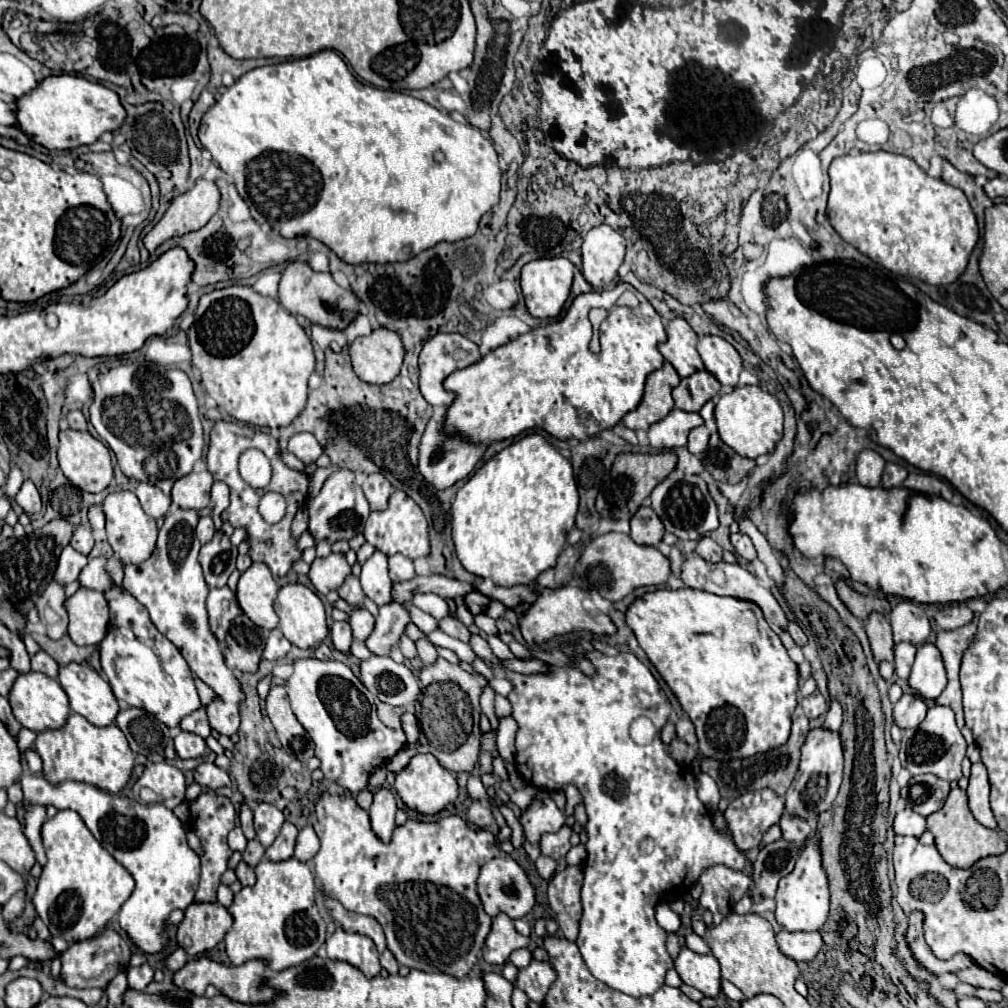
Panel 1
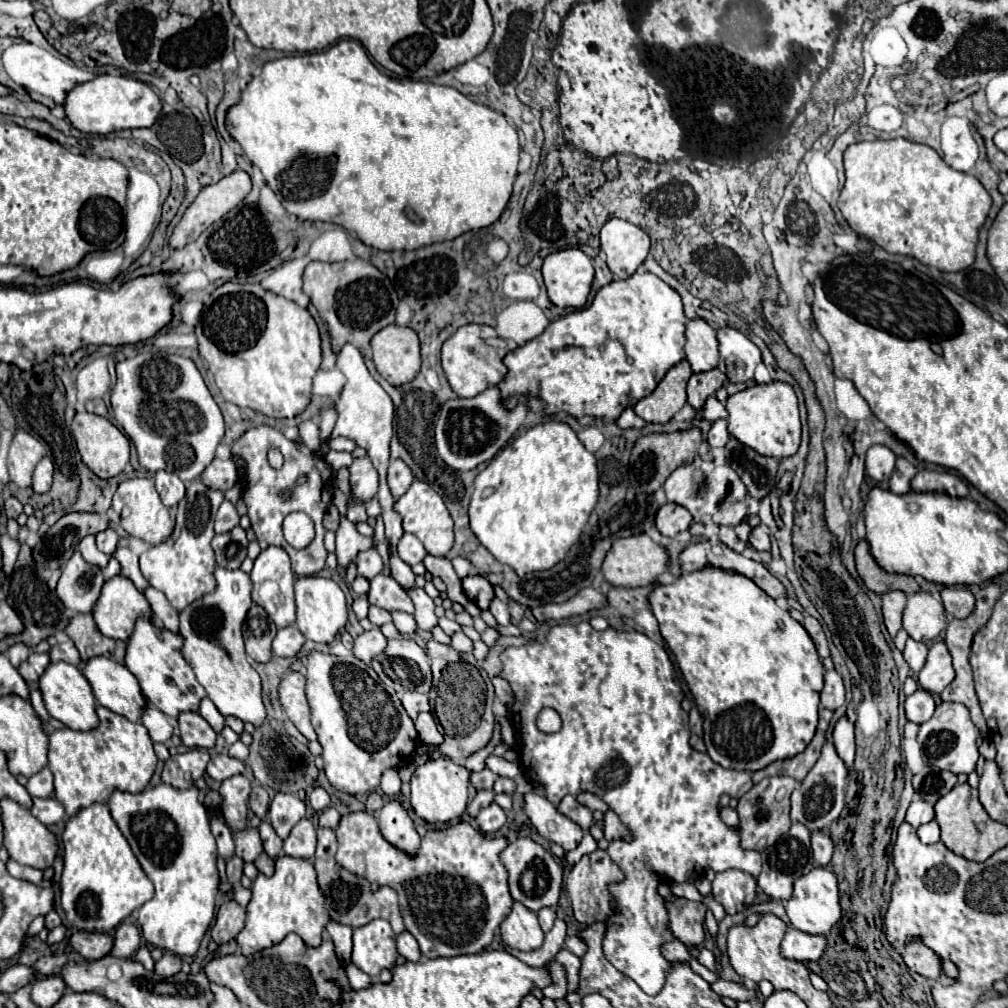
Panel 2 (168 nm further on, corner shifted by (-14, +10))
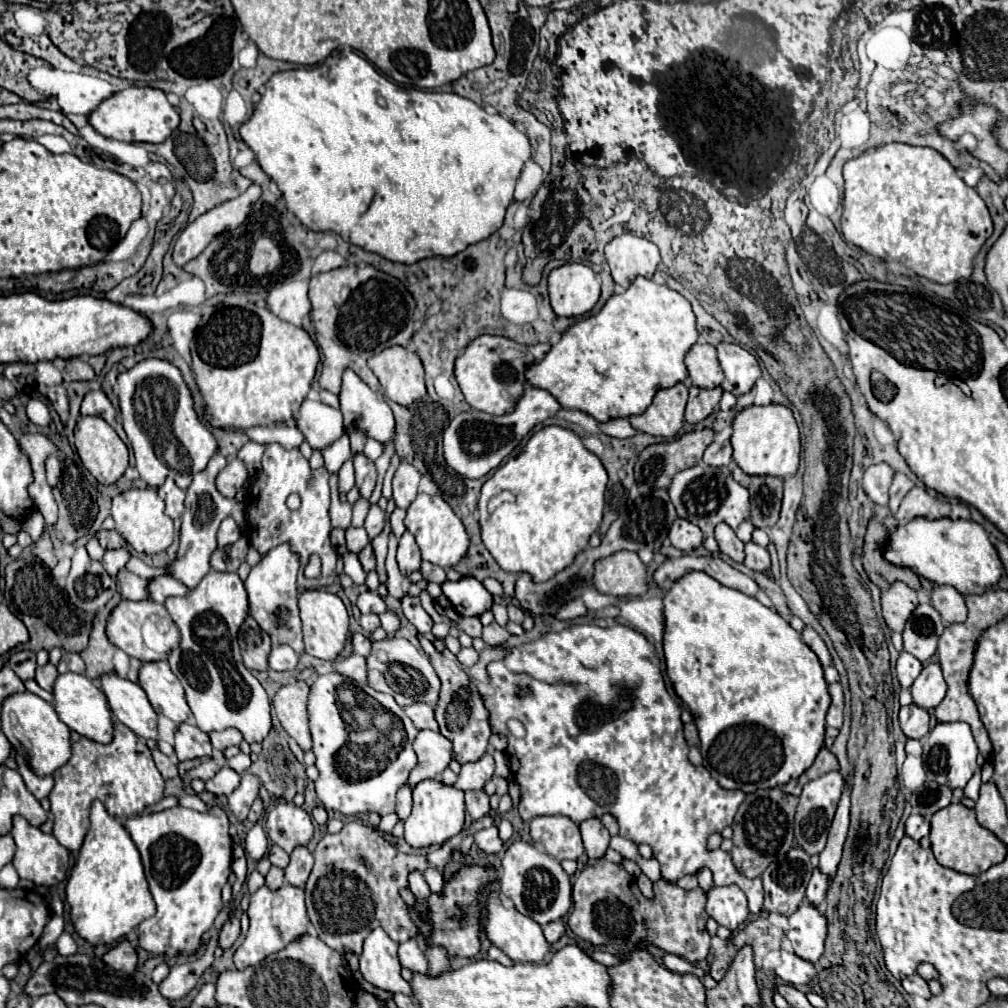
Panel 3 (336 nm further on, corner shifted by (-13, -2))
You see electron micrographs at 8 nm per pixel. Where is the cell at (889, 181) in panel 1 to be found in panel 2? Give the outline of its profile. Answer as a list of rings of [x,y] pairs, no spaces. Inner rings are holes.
[[[906,138],[856,142],[844,152],[844,166],[846,184],[838,198],[838,208],[856,234],[876,242],[886,252],[916,258],[940,272],[960,272],[974,264],[978,230],[988,218],[992,198],[972,174],[950,168],[936,150]]]

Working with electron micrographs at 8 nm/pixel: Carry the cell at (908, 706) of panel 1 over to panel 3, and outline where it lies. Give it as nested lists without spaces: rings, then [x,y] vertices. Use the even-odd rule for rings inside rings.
[[[917,704],[899,710],[899,724],[907,738],[923,738],[929,732],[929,714]]]

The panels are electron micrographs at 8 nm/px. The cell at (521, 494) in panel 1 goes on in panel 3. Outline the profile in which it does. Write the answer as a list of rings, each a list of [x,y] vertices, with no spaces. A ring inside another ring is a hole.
[[[545,426],[531,436],[531,440],[523,446],[523,450],[501,464],[493,476],[483,484],[479,496],[479,526],[481,540],[485,548],[491,552],[495,562],[505,572],[527,572],[533,582],[543,582],[567,568],[573,558],[587,548],[591,534],[599,528],[605,506],[605,486],[607,472],[601,460],[583,448],[581,438],[571,430],[561,426]],[[501,490],[509,490],[515,496],[515,504],[499,506],[493,514],[487,512],[487,502]]]

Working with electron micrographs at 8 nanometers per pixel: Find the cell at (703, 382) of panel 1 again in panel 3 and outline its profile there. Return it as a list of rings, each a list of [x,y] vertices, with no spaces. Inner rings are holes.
[[[697,386],[689,388],[689,400],[687,400],[687,410],[685,410],[685,422],[689,424],[697,424],[701,420],[705,420],[711,412],[715,412],[719,408],[719,400],[721,400],[723,390],[711,388],[711,390],[703,390]]]

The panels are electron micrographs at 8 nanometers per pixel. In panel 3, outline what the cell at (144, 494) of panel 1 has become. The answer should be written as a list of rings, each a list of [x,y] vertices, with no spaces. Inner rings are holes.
[[[167,478],[165,480],[165,484],[159,488],[159,496],[161,496],[161,500],[165,502],[165,514],[167,516],[171,516],[173,520],[177,520],[179,516],[181,516],[181,512],[183,512],[183,500],[185,500],[185,492],[181,490],[181,488],[177,488],[177,484],[171,480],[171,478]]]

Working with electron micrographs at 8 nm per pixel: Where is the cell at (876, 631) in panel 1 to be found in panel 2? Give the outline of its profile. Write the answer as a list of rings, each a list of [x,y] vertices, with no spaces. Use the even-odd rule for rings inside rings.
[[[890,590],[882,594],[882,614],[884,624],[890,632],[890,636],[896,636],[896,632],[902,628],[902,614],[906,608],[906,594],[900,590]]]

